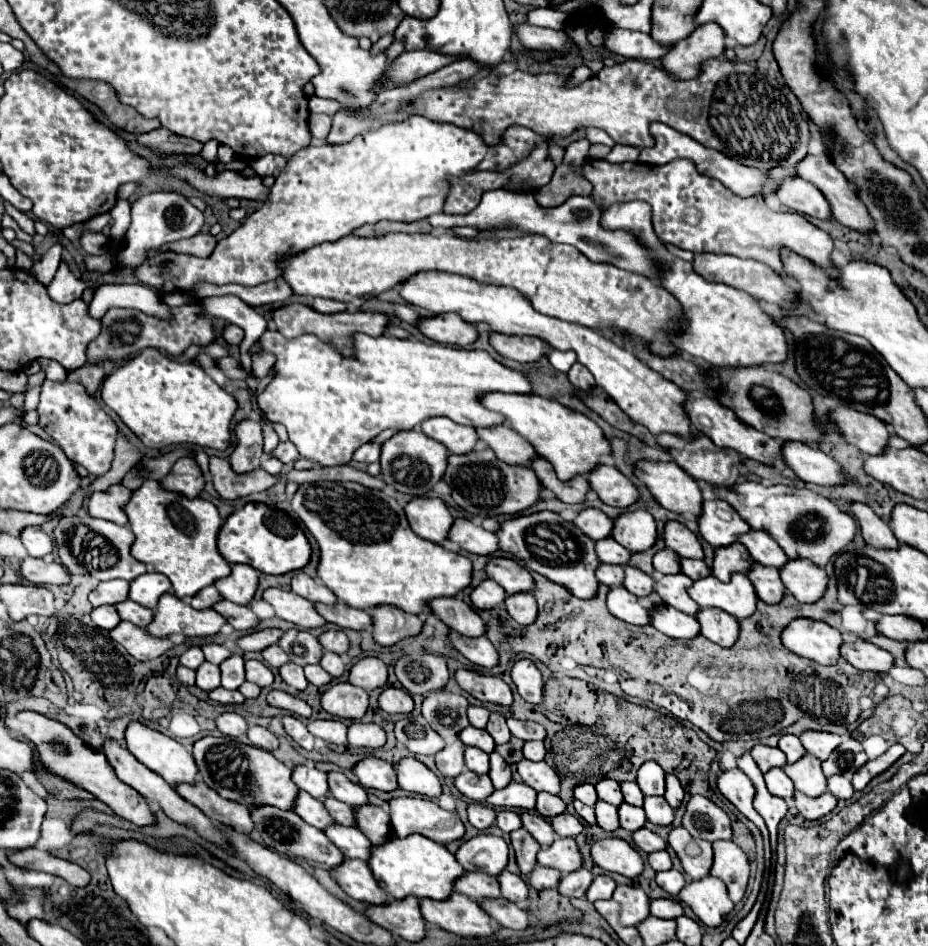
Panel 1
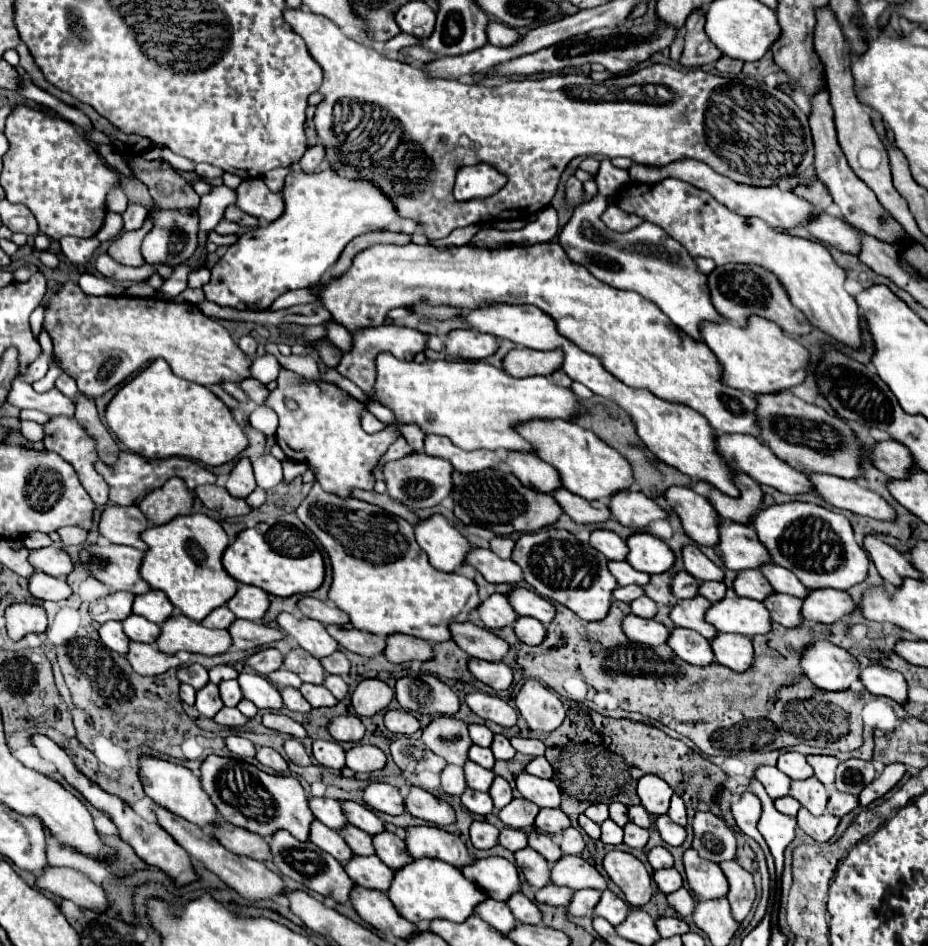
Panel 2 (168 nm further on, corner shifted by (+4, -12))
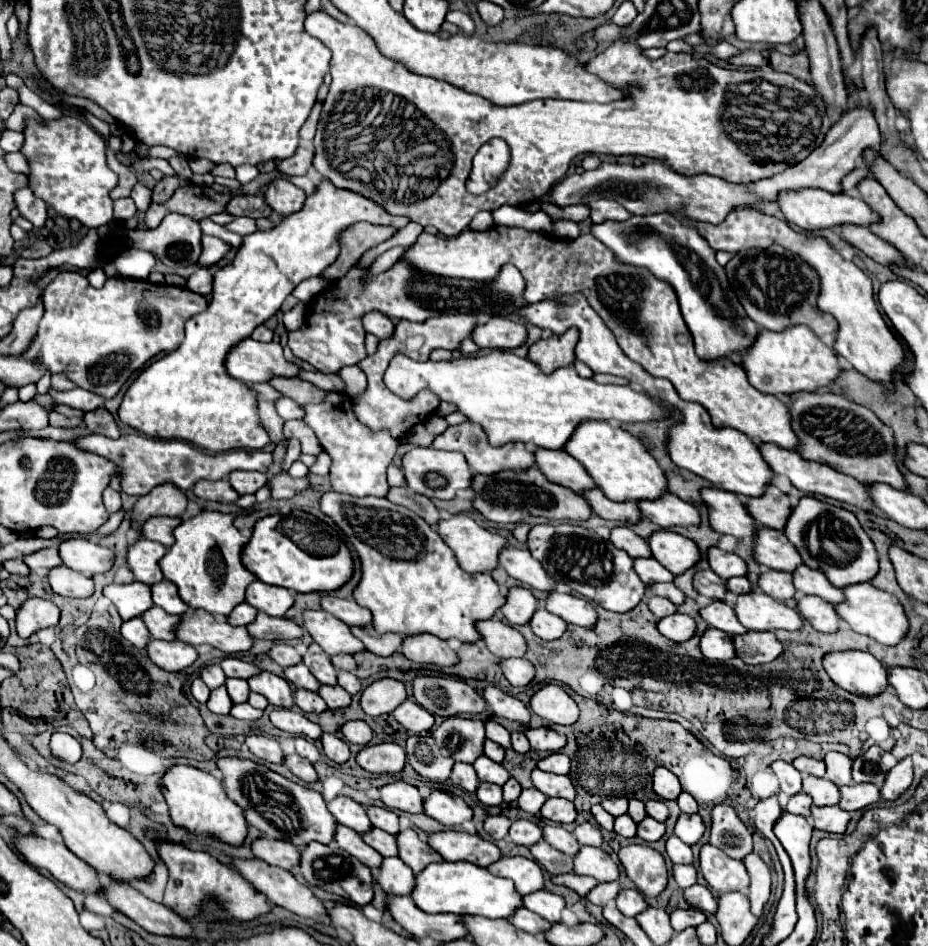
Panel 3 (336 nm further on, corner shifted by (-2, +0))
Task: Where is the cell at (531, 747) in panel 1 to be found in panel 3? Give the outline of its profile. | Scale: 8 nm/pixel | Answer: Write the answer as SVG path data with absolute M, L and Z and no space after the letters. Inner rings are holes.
M553 752L553 754L545 756L543 760L539 760L537 768L545 770L545 772L555 772L555 774L567 774L569 772L569 758L561 752Z

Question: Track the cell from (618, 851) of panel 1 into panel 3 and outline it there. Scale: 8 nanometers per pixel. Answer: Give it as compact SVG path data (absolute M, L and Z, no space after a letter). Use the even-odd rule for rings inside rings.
M629 844L617 852L625 874L635 882L637 890L653 898L661 894L667 886L667 868L665 860L659 852L649 848L647 844Z

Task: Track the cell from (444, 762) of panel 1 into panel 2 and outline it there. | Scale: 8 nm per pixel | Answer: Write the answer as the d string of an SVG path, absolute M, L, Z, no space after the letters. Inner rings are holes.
M453 764L445 766L445 770L441 772L441 788L443 788L447 794L461 796L463 790L467 788L465 776L463 776L463 768L453 766Z

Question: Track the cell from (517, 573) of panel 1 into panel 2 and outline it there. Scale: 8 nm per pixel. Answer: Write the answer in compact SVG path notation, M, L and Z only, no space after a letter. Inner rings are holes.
M515 588L509 594L509 602L519 616L537 618L543 624L549 624L555 618L555 612L557 612L555 606L547 598L541 598L539 594L525 590L525 588Z

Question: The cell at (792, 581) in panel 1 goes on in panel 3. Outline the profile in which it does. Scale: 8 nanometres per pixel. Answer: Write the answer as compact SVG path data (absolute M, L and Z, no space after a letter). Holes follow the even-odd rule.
M869 582L863 584L849 584L845 588L841 588L841 592L845 594L845 600L835 604L835 612L841 620L845 620L855 632L865 634L875 638L881 644L897 644L899 638L905 636L907 630L907 618L903 612L903 606L899 604L899 600L875 586L871 586Z

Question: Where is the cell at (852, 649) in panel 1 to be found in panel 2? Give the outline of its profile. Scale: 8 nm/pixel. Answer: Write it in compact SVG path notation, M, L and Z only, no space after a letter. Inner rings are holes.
M871 664L861 670L861 682L875 696L885 696L899 704L907 702L907 682L901 672L889 670L881 664Z

